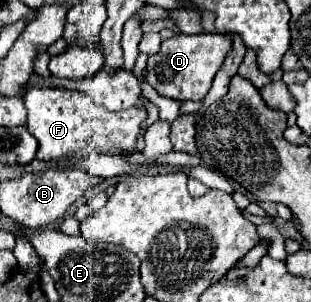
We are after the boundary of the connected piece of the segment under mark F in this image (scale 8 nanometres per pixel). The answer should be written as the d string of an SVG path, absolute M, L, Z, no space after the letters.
M30 87L24 93L24 105L28 111L28 131L38 139L38 159L62 159L70 153L96 145L104 151L112 151L112 147L120 147L124 153L132 153L136 149L136 141L142 133L142 123L148 119L148 111L144 107L130 107L128 111L110 113L108 109L96 105L82 91L70 89L50 89L50 87Z

